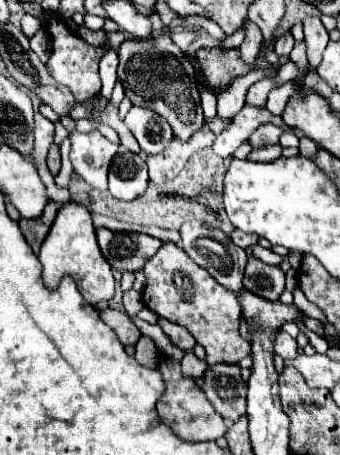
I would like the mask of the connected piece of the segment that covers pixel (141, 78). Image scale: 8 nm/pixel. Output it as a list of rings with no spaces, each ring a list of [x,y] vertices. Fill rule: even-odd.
[[[168,33],[152,39],[128,39],[118,49],[118,77],[124,83],[126,97],[134,105],[146,105],[162,115],[178,139],[190,139],[202,125],[202,107],[194,67],[190,59],[174,45]]]

